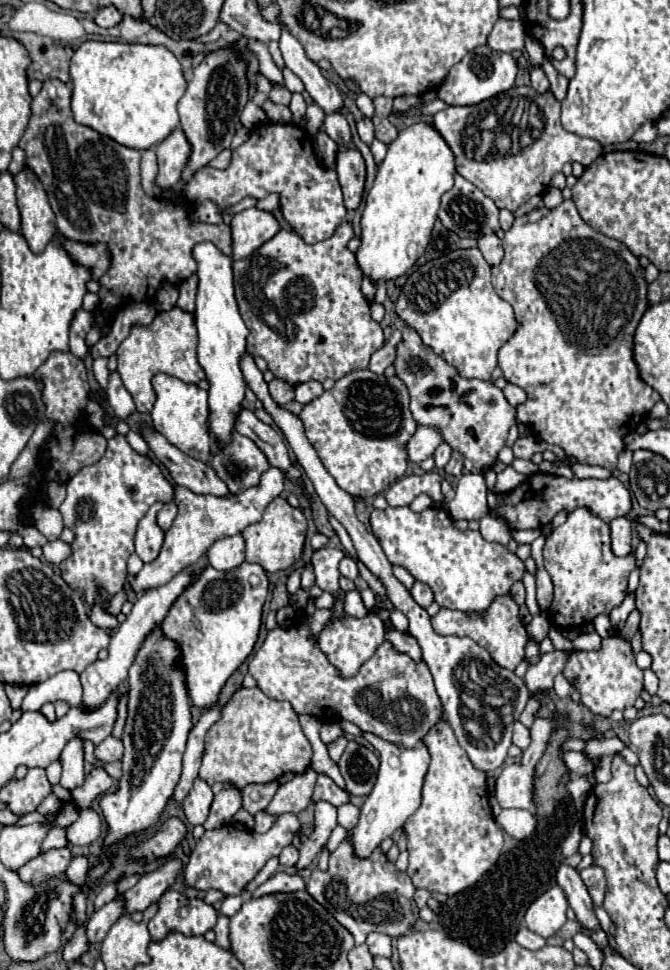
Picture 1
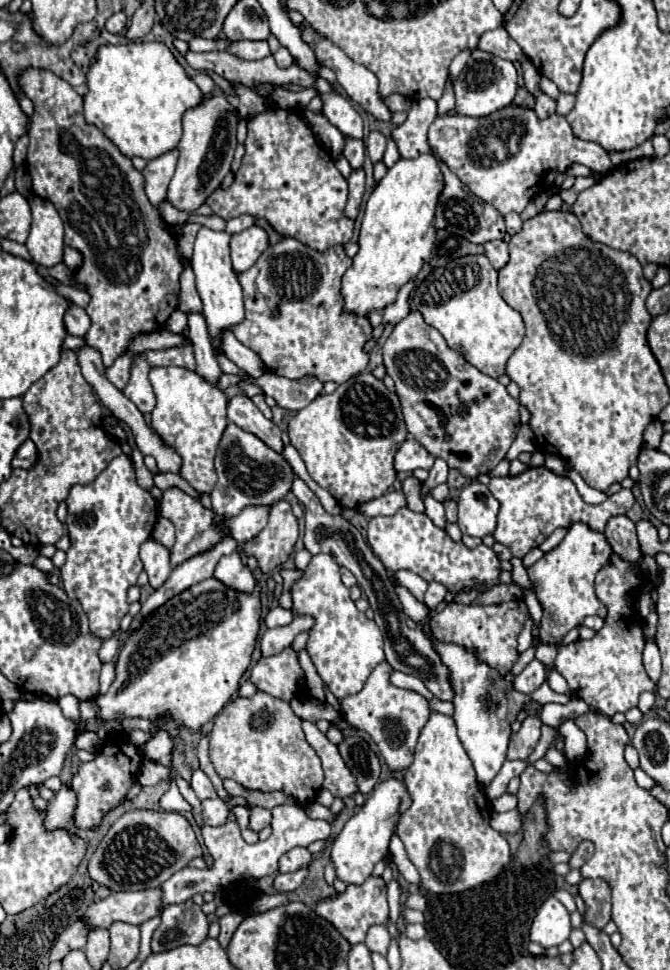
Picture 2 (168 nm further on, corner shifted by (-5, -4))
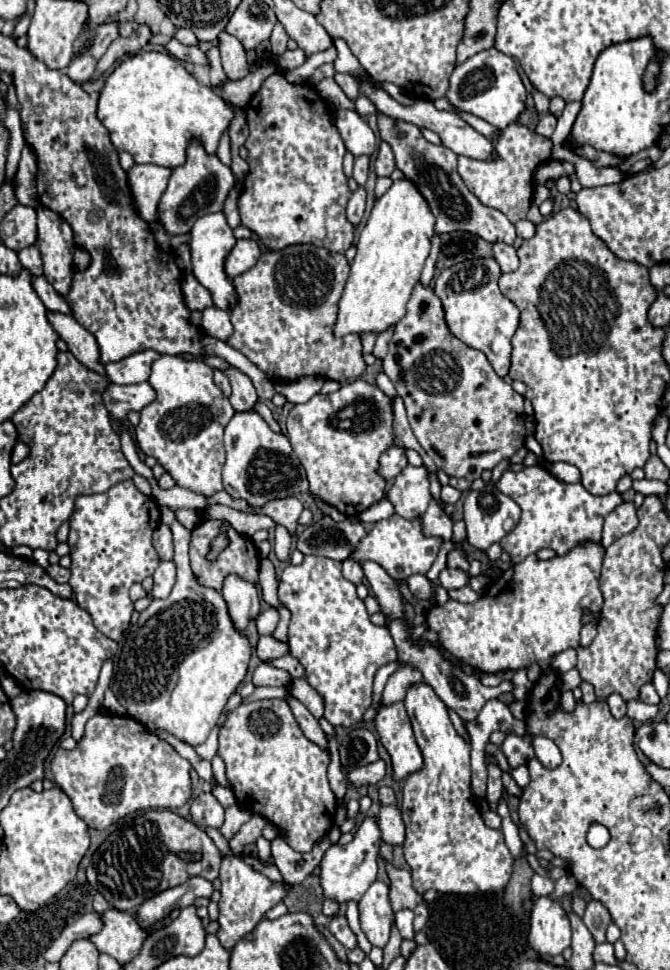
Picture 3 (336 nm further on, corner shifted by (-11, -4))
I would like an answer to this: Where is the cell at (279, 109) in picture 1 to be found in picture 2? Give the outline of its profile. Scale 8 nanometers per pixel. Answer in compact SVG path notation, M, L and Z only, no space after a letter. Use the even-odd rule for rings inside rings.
M187 51L185 53L185 59L189 63L189 67L197 69L197 71L213 71L229 81L239 81L247 87L253 87L253 83L271 83L273 87L279 87L283 83L297 83L301 87L311 87L313 81L317 77L313 77L313 73L305 73L305 69L301 69L299 65L291 65L287 69L279 69L275 65L275 59L273 55L265 57L265 59L259 59L259 61L245 61L245 59L239 59L227 51L209 51L209 53L193 53L193 51Z

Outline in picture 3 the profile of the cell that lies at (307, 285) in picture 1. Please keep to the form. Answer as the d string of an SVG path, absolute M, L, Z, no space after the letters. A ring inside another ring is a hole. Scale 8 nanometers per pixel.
M289 245L281 251L265 251L257 265L251 267L249 271L237 275L233 279L233 285L237 289L237 295L239 295L239 305L231 311L231 323L233 323L233 329L235 329L235 335L229 339L229 345L237 351L241 351L245 357L249 357L271 381L291 381L291 379L299 379L299 377L305 377L305 375L317 375L317 377L323 377L323 379L333 379L333 381L339 381L339 383L347 383L347 381L355 381L363 371L365 371L365 359L363 359L363 347L361 347L361 335L345 335L345 337L335 337L333 329L335 329L335 321L337 321L337 303L341 299L341 293L343 293L343 287L345 287L345 281L347 281L347 275L349 275L349 261L339 255L339 253L331 253L323 247L315 247L315 245Z

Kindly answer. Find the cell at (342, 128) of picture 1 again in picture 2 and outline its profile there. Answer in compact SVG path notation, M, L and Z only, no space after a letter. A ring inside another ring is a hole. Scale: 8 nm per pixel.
M347 139L343 157L349 161L351 169L361 169L363 167L363 155L365 155L365 145L359 139Z

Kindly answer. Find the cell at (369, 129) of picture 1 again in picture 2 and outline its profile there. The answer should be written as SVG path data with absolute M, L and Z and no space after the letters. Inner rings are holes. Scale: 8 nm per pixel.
M371 131L369 133L369 137L367 137L367 153L369 153L373 163L383 161L385 145L387 145L387 137L385 135L381 135L379 131Z

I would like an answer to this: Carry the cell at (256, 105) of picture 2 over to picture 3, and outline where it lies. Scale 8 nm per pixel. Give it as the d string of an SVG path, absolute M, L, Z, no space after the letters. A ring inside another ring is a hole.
M225 31L219 35L219 41L221 41L219 51L221 51L221 61L223 61L223 71L225 71L227 79L231 79L231 81L243 79L249 73L243 45Z

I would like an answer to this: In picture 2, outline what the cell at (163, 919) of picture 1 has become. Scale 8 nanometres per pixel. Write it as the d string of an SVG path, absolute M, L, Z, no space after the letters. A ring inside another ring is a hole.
M193 901L167 905L163 907L161 925L153 933L151 949L153 953L161 953L181 945L199 945L207 937L207 927L207 917Z

